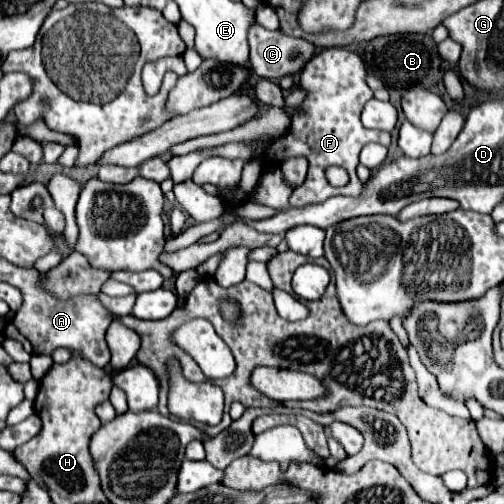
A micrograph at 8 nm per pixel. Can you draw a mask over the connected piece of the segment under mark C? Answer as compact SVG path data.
M257 23L249 31L249 45L251 69L265 79L297 75L315 55L313 43L289 37L281 31L267 31Z

